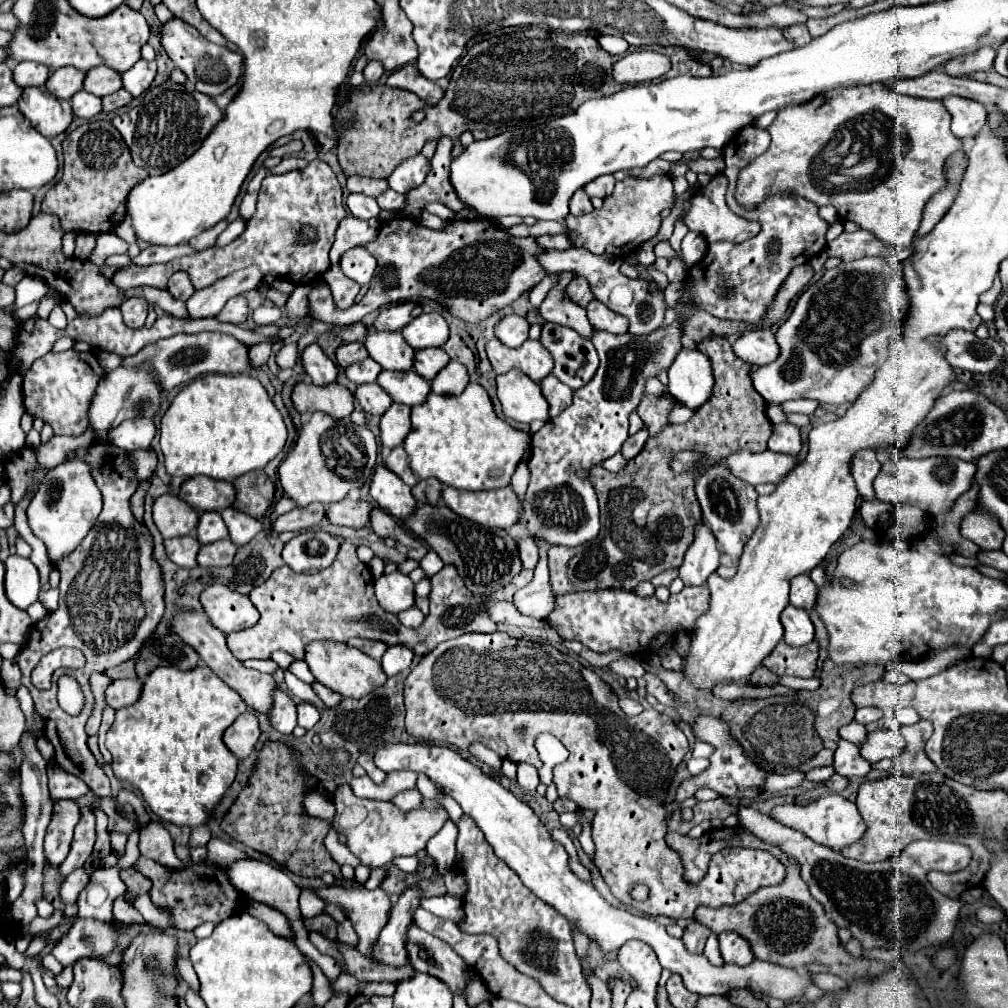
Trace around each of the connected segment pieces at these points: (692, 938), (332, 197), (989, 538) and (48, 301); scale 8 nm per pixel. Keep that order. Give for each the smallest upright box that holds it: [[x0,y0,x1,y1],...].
[[682,922,712,954],[112,160,346,290],[960,508,1004,550],[38,294,60,319]]

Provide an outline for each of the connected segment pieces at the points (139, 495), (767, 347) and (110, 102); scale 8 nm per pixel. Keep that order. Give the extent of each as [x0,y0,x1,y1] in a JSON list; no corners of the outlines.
[[130,482,148,520],[732,328,778,366],[102,88,132,112]]

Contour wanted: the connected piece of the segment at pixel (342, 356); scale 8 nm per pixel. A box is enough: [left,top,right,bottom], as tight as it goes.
[336,342,368,368]

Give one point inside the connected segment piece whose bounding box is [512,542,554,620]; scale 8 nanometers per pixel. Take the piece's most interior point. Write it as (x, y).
(536, 600)

